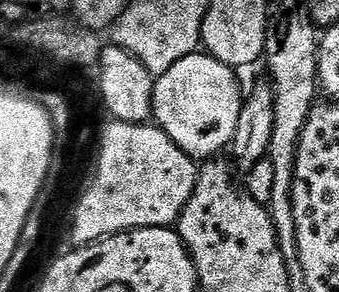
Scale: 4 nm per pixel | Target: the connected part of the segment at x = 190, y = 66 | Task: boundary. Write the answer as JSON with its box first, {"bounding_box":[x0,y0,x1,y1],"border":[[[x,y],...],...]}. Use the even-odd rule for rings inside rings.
{"bounding_box":[152,51,244,161],"border":[[[203,51],[183,57],[154,80],[152,118],[161,131],[171,137],[195,161],[207,161],[232,144],[239,113],[244,103],[244,90],[238,72]]]}

